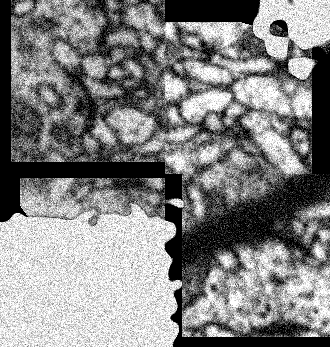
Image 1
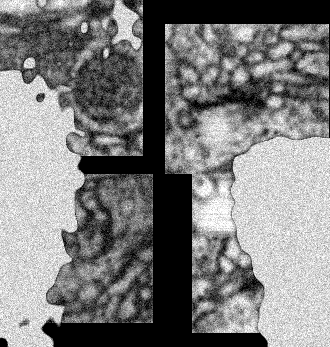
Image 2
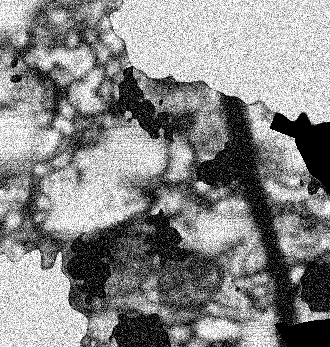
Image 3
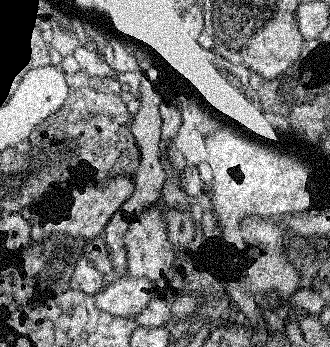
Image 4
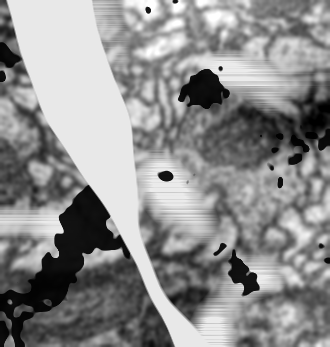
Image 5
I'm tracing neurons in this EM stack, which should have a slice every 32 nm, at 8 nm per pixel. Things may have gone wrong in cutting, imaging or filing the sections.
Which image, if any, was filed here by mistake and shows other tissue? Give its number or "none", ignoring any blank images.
4

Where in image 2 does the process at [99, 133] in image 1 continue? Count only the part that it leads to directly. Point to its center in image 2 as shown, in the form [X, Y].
[234, 250]

